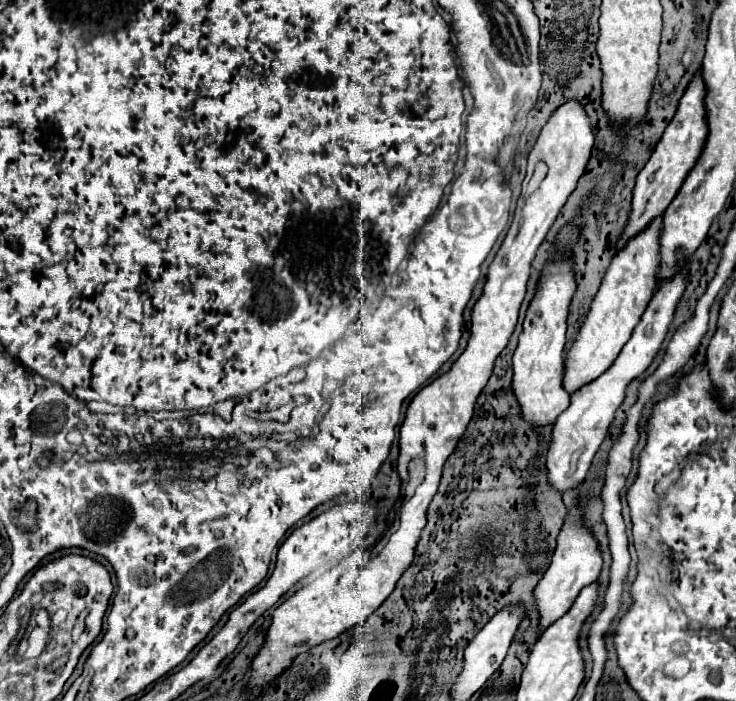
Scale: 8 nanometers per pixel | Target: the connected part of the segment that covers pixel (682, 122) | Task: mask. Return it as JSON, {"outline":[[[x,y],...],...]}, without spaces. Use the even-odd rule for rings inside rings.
{"outline":[[[697,71],[693,75],[687,91],[683,93],[683,97],[679,101],[675,117],[667,125],[667,129],[665,129],[663,137],[659,139],[659,143],[655,145],[655,151],[651,153],[651,159],[647,161],[647,165],[637,175],[637,185],[633,189],[633,209],[631,209],[631,215],[629,215],[629,223],[625,227],[625,235],[621,235],[621,243],[617,243],[619,247],[623,247],[629,237],[633,237],[637,231],[647,227],[647,223],[651,219],[655,219],[657,215],[661,215],[669,207],[669,203],[673,201],[673,197],[677,195],[681,185],[685,183],[685,177],[689,175],[691,167],[701,157],[707,135],[709,135],[705,89],[707,87],[705,87],[705,81],[703,81],[703,73]]]}

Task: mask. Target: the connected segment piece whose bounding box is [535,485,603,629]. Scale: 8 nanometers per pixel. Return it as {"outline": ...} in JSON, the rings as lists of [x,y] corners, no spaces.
{"outline":[[[581,485],[569,489],[563,493],[563,503],[567,507],[567,515],[561,527],[561,533],[557,537],[557,547],[553,553],[553,561],[549,569],[545,571],[543,579],[535,587],[535,599],[541,613],[541,629],[547,629],[549,623],[557,621],[573,603],[573,599],[579,595],[581,587],[595,581],[603,567],[603,557],[599,543],[595,539],[595,533],[589,525],[585,525],[585,513],[581,505]]]}

